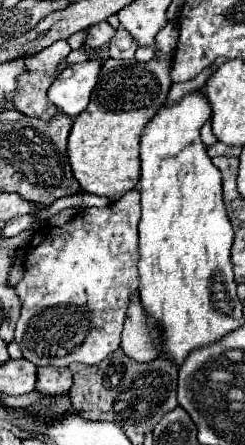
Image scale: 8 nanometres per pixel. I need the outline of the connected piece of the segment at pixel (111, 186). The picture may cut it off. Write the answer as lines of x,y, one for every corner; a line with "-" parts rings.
173,19
173,21
169,21
169,25
165,25
161,29
161,37
157,39
157,45
155,45
157,55
151,61
139,63
135,59
127,59
127,61
107,59
103,63
103,69
99,73
99,85
95,87
95,93
91,95
91,103
79,117
75,117
73,129
69,133
67,153
69,153
71,169
85,193
107,197
115,203
127,191
137,187
137,183
139,183
139,137
141,137
143,127
147,125
147,119
151,119
153,113
159,111
159,107
167,99
169,87
173,83
171,81
171,61
173,61
175,47
177,47
177,21

